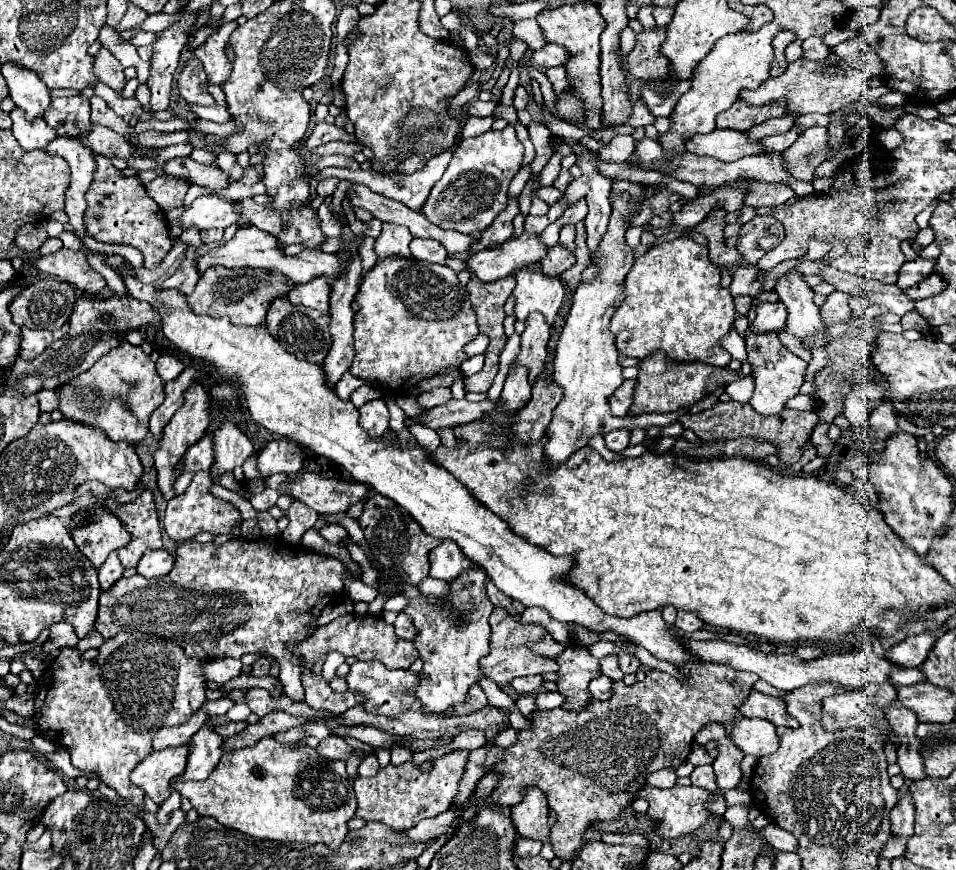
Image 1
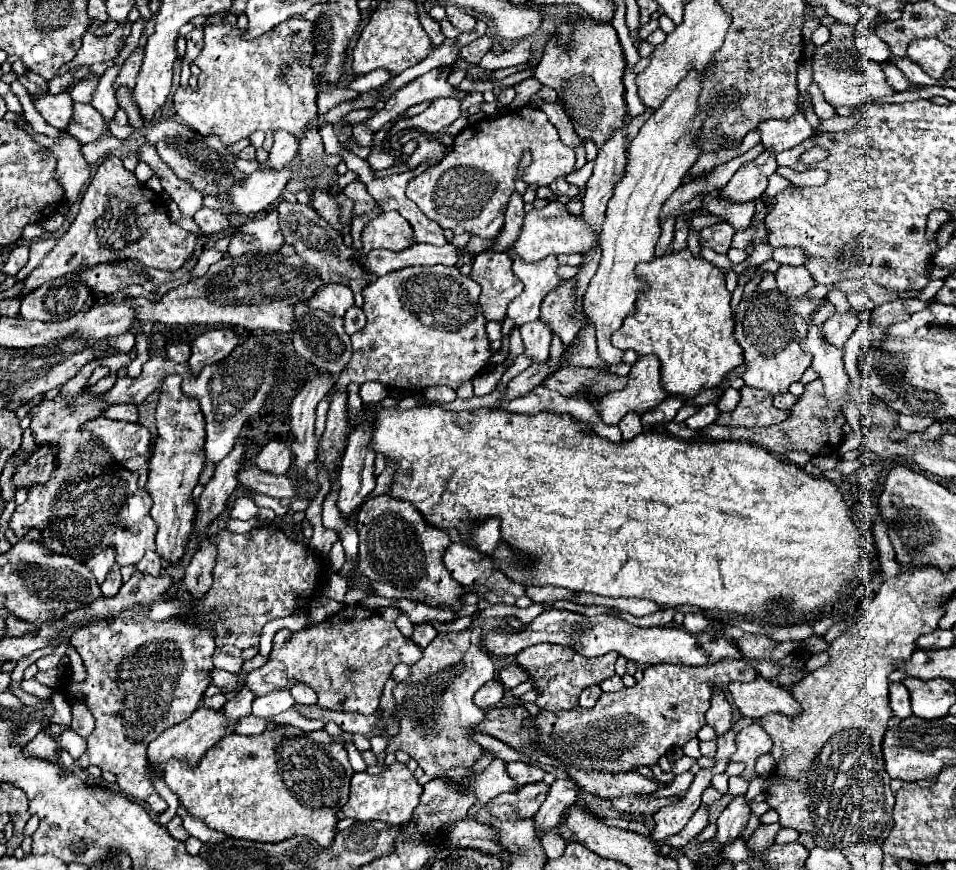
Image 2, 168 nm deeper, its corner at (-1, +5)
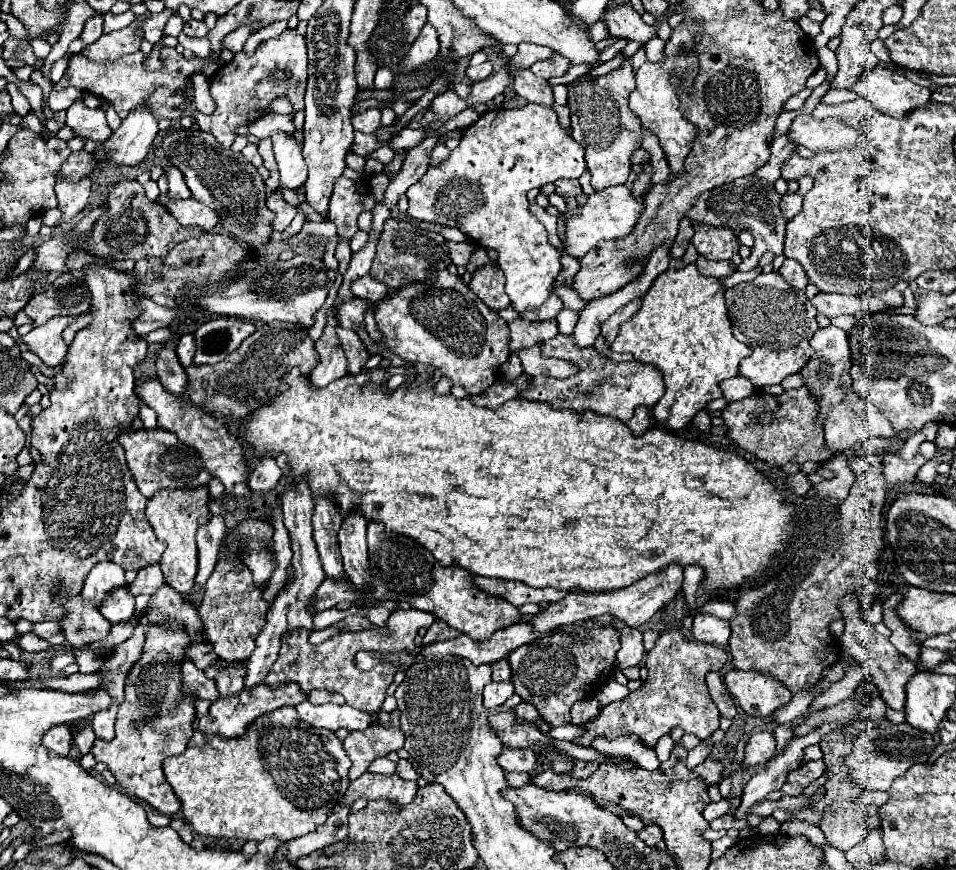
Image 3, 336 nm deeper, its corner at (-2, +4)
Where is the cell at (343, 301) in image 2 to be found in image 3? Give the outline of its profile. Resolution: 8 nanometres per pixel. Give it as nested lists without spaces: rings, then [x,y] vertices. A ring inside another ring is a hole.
[[[352,298],[352,300],[346,300],[344,304],[338,304],[334,306],[334,312],[336,312],[336,320],[342,328],[350,328],[350,330],[358,330],[358,326],[364,324],[364,312],[370,304],[366,300],[360,300],[360,298]]]

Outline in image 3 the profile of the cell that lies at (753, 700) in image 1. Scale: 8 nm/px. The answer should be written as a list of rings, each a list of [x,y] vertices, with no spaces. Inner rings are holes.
[[[730,670],[724,676],[724,682],[730,690],[730,694],[738,700],[740,708],[748,716],[766,718],[776,708],[788,704],[792,700],[792,694],[786,692],[784,684],[778,680],[764,676],[756,670]]]

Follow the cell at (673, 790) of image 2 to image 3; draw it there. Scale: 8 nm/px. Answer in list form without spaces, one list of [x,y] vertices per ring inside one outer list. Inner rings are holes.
[[[702,740],[694,749],[688,752],[686,764],[689,769],[693,769],[702,763],[711,753],[712,747],[708,740]]]

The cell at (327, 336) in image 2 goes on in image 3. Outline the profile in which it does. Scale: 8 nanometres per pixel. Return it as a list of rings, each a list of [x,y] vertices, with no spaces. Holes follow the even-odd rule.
[[[338,326],[336,334],[340,338],[340,348],[344,350],[344,354],[348,358],[348,374],[352,374],[352,376],[360,374],[362,366],[366,364],[370,354],[364,350],[364,344],[360,342],[360,338],[356,336],[354,330],[344,330],[342,326]]]

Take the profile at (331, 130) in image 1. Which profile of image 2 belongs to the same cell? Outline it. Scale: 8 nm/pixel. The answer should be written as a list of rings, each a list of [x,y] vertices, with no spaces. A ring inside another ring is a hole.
[[[437,67],[437,69],[431,69],[429,73],[417,77],[415,81],[407,83],[399,91],[395,91],[387,99],[387,103],[383,105],[383,109],[377,111],[375,117],[367,119],[365,125],[371,127],[373,131],[379,131],[385,123],[389,123],[391,119],[397,119],[399,115],[403,115],[413,105],[419,105],[423,101],[433,101],[437,97],[465,99],[465,95],[467,95],[465,91],[455,91],[447,83],[447,79],[445,79],[445,67]]]

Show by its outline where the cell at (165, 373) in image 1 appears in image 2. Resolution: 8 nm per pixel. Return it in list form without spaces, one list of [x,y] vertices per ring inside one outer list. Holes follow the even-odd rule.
[[[185,343],[183,345],[171,345],[167,349],[167,357],[175,363],[187,363],[189,357],[191,357],[191,347],[185,345]]]

